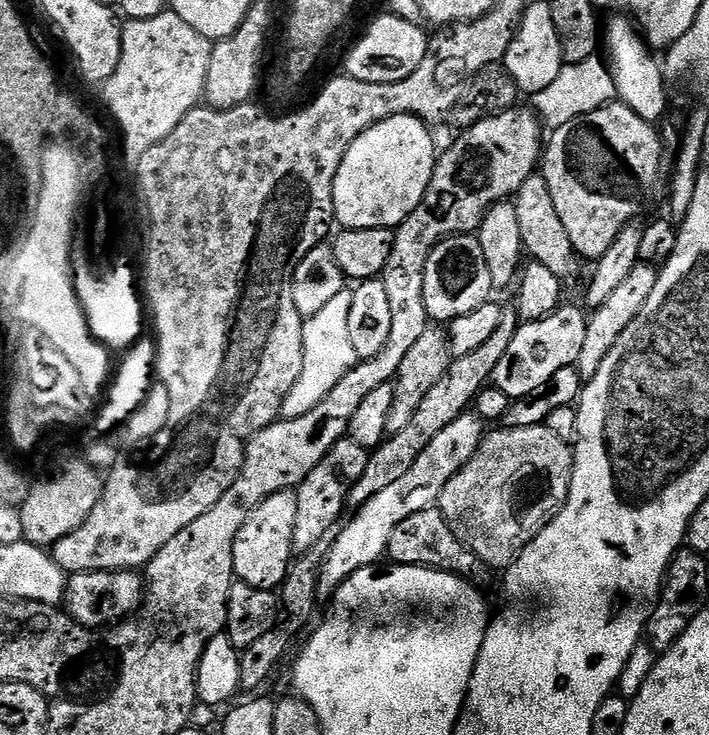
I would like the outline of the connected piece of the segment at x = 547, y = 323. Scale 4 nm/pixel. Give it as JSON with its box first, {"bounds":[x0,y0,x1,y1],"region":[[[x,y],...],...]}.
{"bounds":[491,306,589,400],"region":[[[561,306],[546,318],[521,323],[502,357],[502,362],[494,366],[491,379],[494,387],[502,390],[512,400],[517,400],[530,394],[530,390],[538,390],[538,386],[544,385],[558,370],[575,366],[581,347],[585,344],[589,322],[585,309],[580,308]]]}

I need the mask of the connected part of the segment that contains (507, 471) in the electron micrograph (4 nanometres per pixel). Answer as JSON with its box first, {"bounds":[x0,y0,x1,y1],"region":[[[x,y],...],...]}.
{"bounds":[438,424,573,570],"region":[[[543,424],[529,428],[501,427],[499,431],[489,431],[466,466],[462,466],[462,470],[446,482],[446,490],[442,490],[438,507],[450,530],[454,530],[456,537],[467,548],[474,550],[485,566],[504,570],[562,510],[572,481],[573,449],[564,445],[567,444],[565,437],[554,434]]]}

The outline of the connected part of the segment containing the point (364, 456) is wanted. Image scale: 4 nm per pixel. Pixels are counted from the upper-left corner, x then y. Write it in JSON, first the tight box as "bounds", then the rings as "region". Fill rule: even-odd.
{"bounds":[293,438,369,554],"region":[[[345,438],[338,441],[306,474],[304,481],[295,489],[298,498],[298,515],[294,521],[293,553],[299,554],[310,550],[310,546],[314,546],[322,538],[322,534],[326,534],[326,530],[341,523],[340,515],[346,512],[348,489],[362,474],[368,461],[368,453],[369,449],[358,446],[350,438]]]}

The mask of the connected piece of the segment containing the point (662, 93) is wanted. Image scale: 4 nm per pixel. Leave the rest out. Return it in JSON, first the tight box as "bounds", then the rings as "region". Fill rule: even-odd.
{"bounds":[604,14,666,123],"region":[[[616,14],[604,26],[604,47],[608,52],[606,62],[615,82],[617,99],[644,121],[657,123],[666,112],[666,74],[663,65],[650,52],[651,47],[637,28],[635,21],[624,14]]]}

